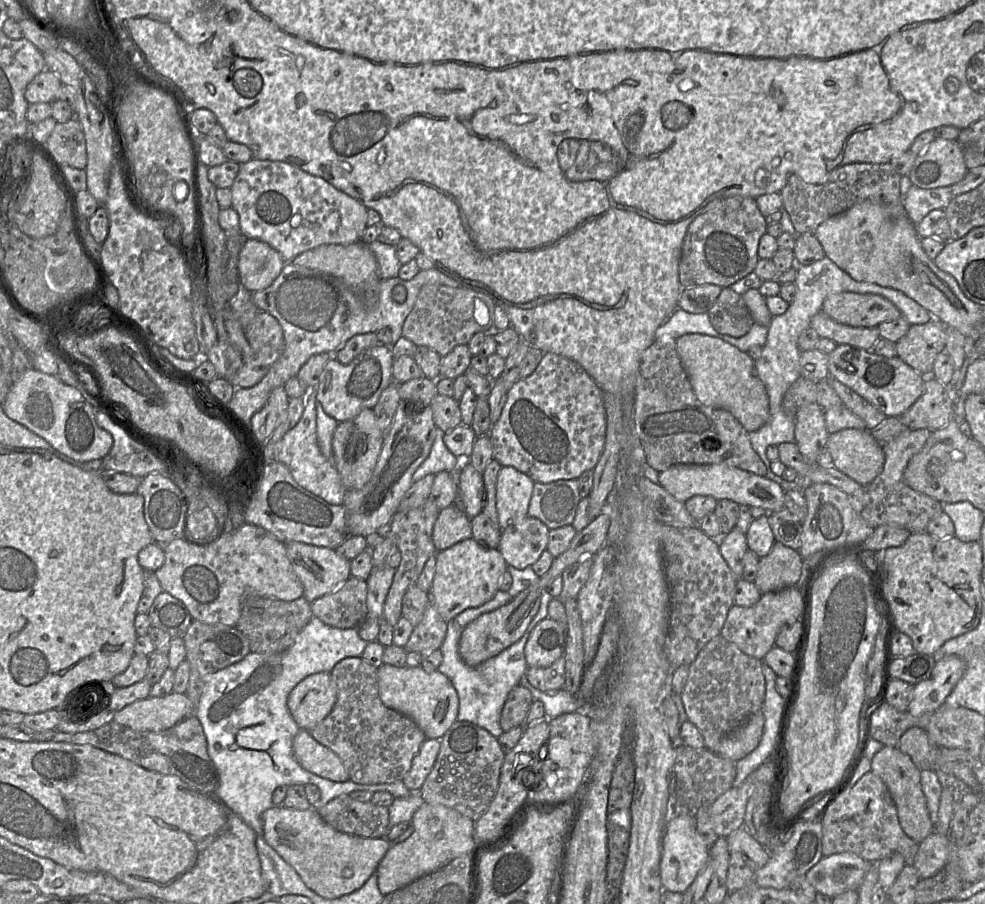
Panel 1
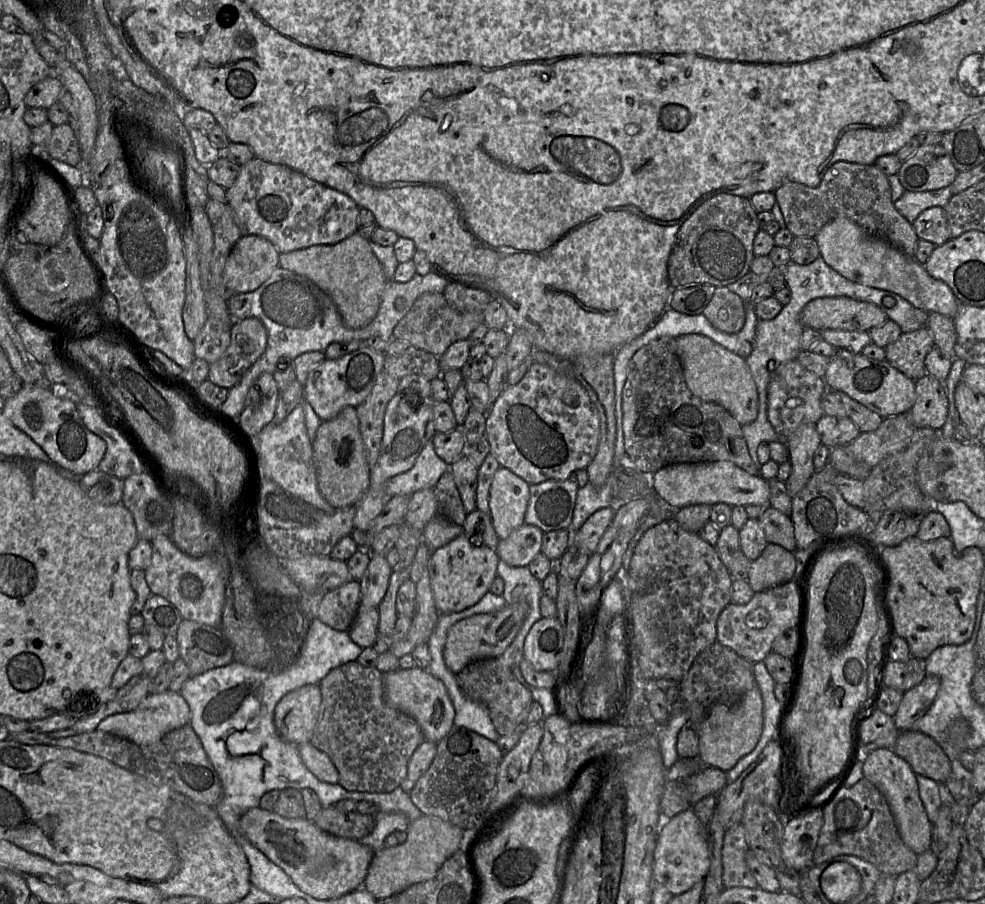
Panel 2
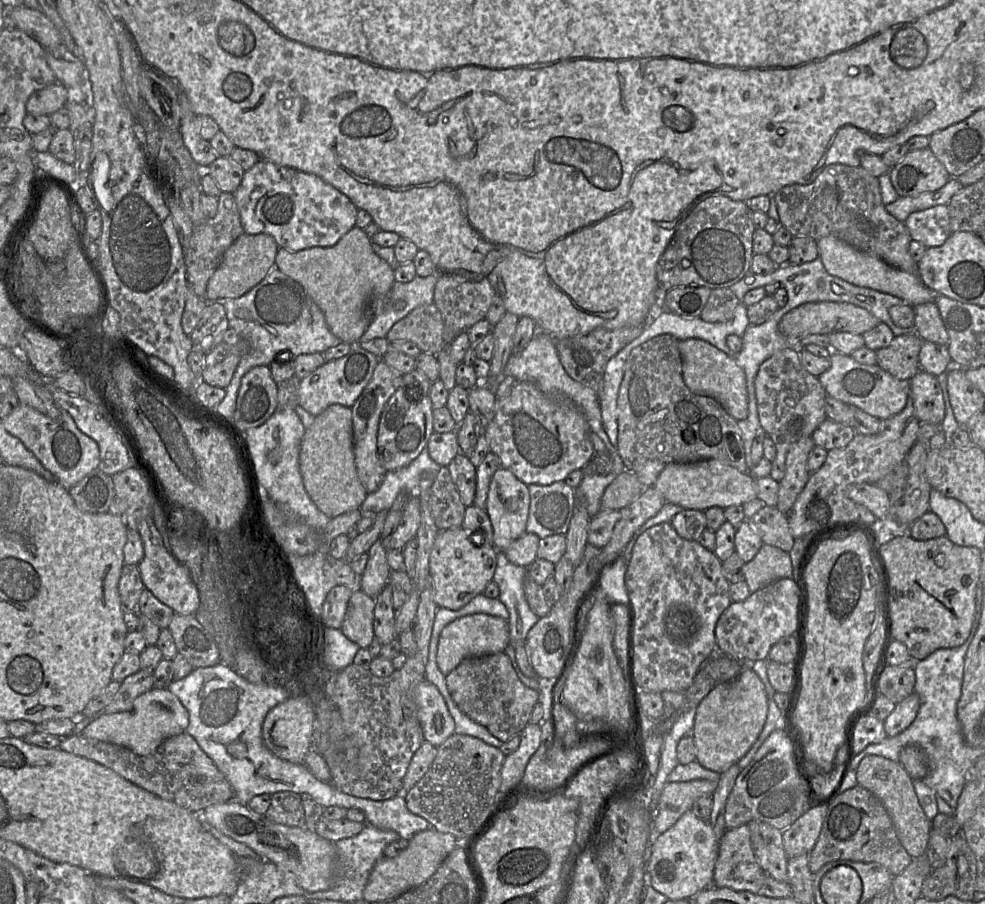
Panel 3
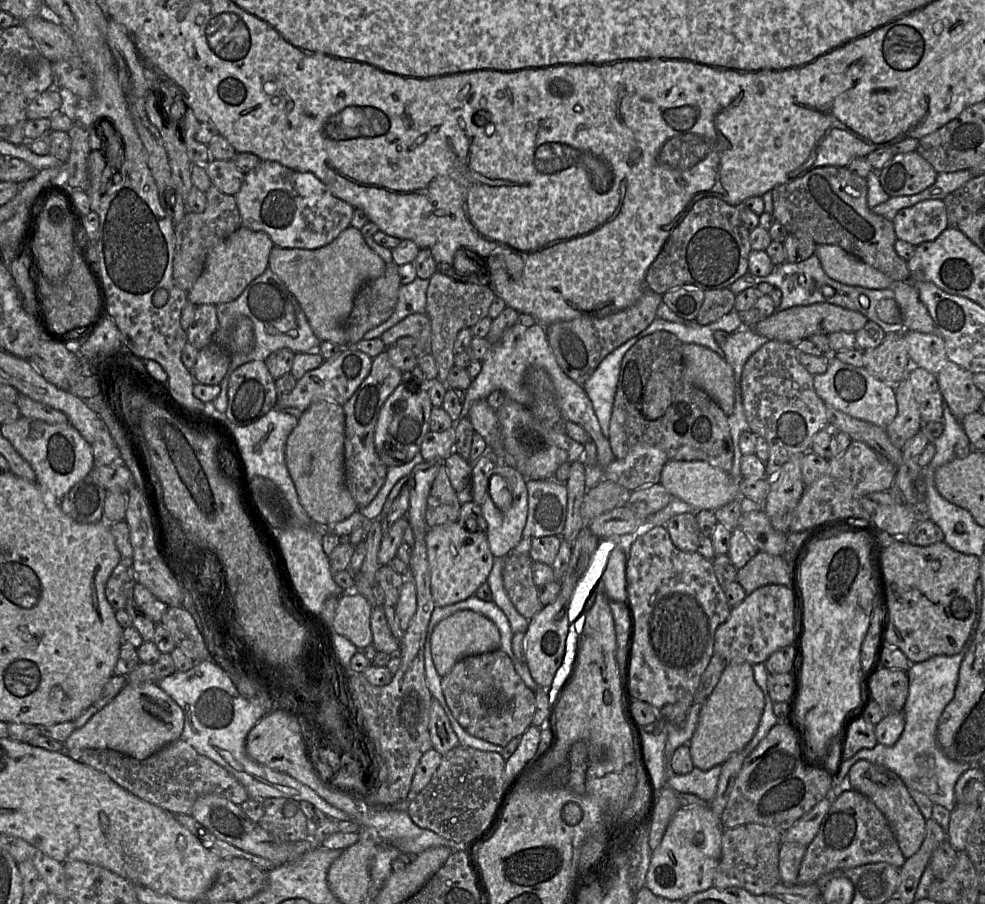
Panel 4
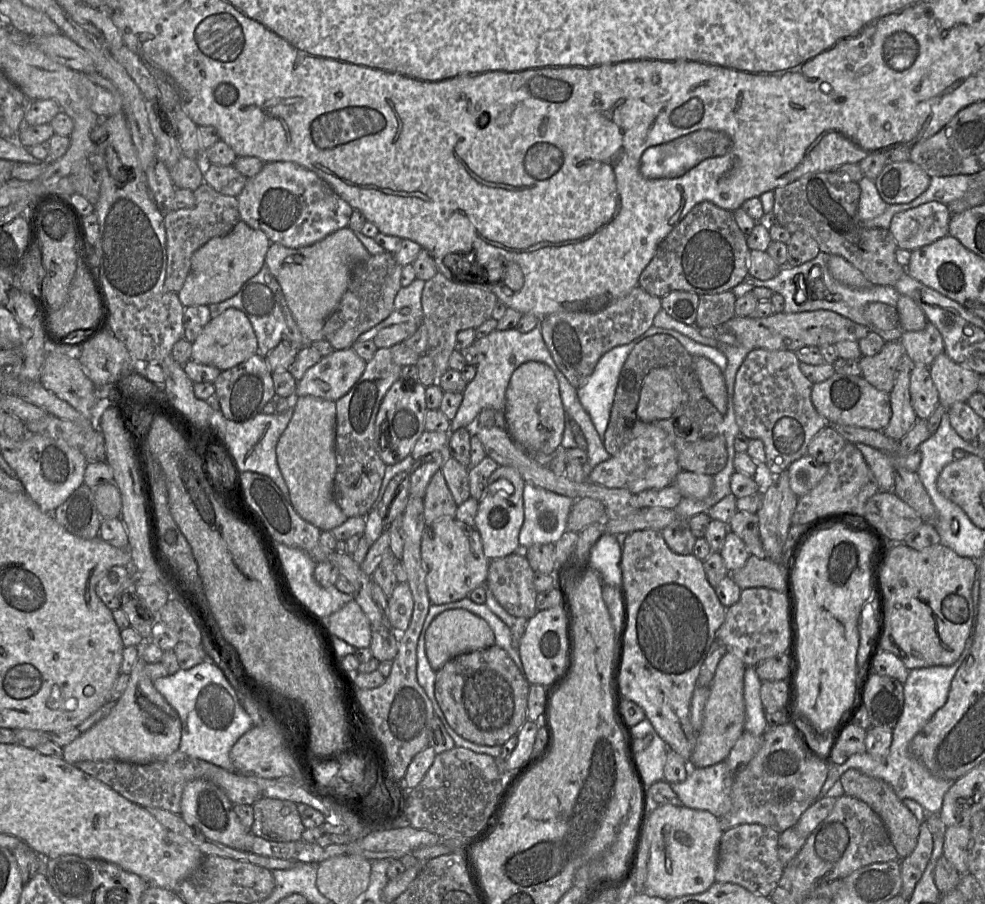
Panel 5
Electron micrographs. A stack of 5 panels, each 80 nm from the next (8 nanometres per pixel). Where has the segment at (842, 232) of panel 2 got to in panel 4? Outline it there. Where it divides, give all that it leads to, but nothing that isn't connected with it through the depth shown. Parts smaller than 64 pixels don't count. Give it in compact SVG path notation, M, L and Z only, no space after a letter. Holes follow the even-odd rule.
M818 244L814 255L819 258L825 273L839 283L874 290L892 286L889 277L839 246Z

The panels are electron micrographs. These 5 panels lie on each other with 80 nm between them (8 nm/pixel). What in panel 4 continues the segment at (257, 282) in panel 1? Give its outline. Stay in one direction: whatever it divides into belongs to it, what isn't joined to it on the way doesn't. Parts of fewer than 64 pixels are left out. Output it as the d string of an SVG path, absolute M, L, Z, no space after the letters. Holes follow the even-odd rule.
M240 226L210 250L200 277L187 291L187 300L197 306L233 301L268 267L273 246L273 241L267 233Z

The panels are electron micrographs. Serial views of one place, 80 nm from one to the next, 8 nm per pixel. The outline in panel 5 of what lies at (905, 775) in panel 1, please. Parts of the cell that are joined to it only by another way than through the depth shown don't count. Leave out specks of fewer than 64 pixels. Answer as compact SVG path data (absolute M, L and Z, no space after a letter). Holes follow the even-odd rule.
M849 769L839 779L844 794L865 802L881 818L890 840L901 859L909 856L917 845L920 822L885 781L868 776L857 769Z

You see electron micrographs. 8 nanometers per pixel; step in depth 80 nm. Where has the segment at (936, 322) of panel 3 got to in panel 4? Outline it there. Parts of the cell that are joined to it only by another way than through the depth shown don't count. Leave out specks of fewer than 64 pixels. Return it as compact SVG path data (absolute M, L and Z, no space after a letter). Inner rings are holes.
M893 282L890 289L895 293L905 330L922 333L937 331L932 317L911 282Z

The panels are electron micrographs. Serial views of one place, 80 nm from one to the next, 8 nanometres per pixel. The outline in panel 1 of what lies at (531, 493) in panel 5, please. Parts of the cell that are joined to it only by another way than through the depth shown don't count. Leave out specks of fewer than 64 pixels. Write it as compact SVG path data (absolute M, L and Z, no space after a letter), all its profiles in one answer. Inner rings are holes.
M577 479L535 482L527 516L540 520L550 530L571 525L581 498Z

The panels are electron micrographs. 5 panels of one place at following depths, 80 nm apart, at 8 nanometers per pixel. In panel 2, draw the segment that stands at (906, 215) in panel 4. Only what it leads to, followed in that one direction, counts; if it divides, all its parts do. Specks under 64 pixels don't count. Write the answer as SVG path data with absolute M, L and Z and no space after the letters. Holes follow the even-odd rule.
M934 206L922 211L912 224L920 239L927 240L936 246L951 239L944 207Z

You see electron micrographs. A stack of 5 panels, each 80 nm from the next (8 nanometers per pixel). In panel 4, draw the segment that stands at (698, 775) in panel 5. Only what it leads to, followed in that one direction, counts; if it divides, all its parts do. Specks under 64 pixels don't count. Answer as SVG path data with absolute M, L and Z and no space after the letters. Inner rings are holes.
M721 765L709 770L700 770L697 767L684 775L669 772L667 785L676 792L691 793L710 804L714 799L718 780L721 773Z

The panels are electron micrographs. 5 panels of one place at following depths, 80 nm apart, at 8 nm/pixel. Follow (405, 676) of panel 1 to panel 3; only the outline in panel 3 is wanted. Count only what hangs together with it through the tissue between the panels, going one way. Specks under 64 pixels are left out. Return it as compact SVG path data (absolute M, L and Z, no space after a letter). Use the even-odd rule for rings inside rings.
M422 680L414 689L417 714L425 741L440 746L455 733L455 723L446 702L435 685Z

